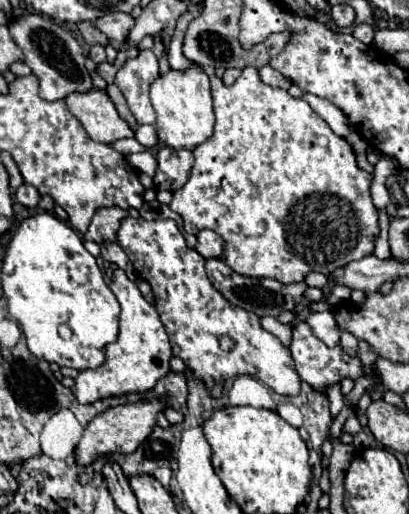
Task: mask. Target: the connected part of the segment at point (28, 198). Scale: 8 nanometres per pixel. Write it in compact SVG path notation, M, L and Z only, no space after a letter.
M24 183L24 185L20 185L16 189L16 201L20 205L24 205L24 207L36 207L38 201L40 201L40 193L32 185L26 185Z

